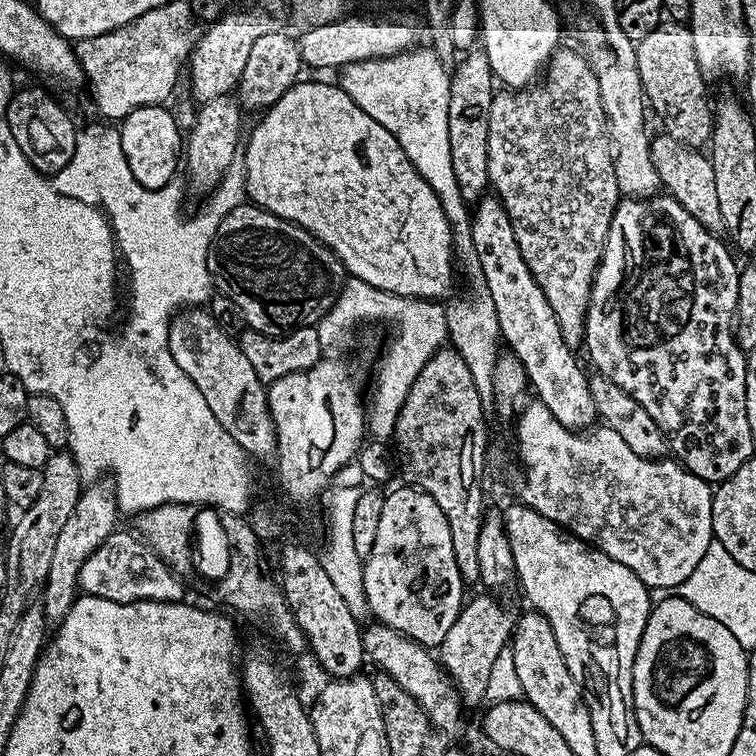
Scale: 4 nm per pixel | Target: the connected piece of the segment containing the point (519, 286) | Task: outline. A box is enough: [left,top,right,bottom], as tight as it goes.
[471,199,598,429]

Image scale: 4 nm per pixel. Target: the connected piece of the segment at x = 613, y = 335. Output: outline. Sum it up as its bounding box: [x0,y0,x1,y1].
[583,194,754,482]

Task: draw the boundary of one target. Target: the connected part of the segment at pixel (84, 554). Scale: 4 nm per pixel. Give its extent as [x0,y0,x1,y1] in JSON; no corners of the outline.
[42,482,120,624]

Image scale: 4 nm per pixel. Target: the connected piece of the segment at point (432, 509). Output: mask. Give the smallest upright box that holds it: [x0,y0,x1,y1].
[367,486,466,646]

